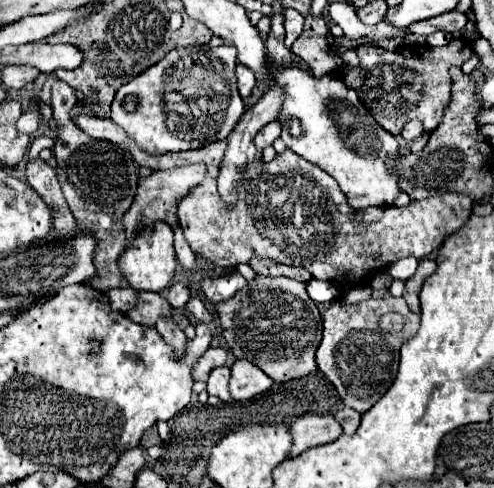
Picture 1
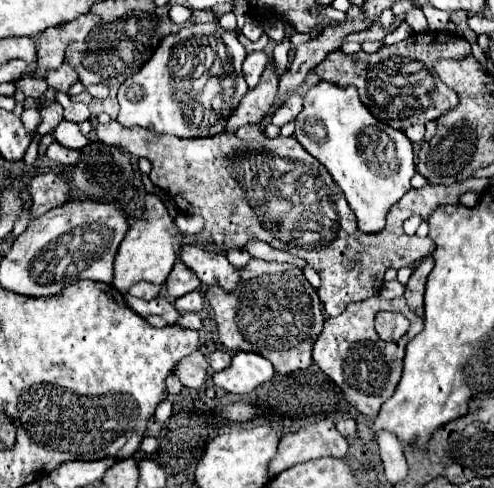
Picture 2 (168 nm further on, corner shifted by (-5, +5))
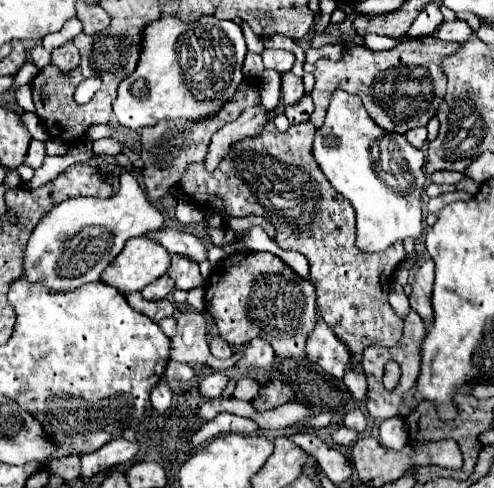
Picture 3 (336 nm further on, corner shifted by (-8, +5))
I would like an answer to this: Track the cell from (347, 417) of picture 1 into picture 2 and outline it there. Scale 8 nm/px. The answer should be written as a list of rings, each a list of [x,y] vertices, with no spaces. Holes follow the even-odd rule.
[[[345,418],[345,420],[337,422],[337,430],[339,430],[345,438],[349,438],[349,436],[353,436],[353,434],[357,432],[357,420],[355,420],[355,418]]]

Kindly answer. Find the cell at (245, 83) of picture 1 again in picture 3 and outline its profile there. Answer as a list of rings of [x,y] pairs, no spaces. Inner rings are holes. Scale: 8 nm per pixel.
[[[264,50],[262,58],[264,58],[264,68],[278,70],[280,74],[288,72],[294,64],[294,54],[288,50]]]

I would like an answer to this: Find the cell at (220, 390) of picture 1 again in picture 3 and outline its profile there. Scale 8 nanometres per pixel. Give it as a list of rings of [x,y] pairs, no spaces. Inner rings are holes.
[[[214,338],[210,342],[210,352],[212,352],[212,356],[216,356],[220,360],[226,360],[226,358],[230,358],[234,354],[234,350],[230,348],[230,344],[224,342],[222,338]]]

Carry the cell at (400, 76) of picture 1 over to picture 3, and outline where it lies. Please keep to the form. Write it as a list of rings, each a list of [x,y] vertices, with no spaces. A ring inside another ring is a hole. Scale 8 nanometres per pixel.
[[[422,36],[410,38],[398,44],[394,50],[386,52],[372,52],[366,46],[352,46],[342,52],[340,62],[320,58],[314,64],[312,72],[316,84],[310,92],[314,100],[314,112],[310,116],[310,122],[314,126],[320,126],[324,122],[330,96],[336,88],[340,88],[350,94],[358,94],[370,118],[388,132],[406,134],[412,128],[426,126],[428,120],[436,116],[438,106],[442,104],[446,94],[446,78],[436,78],[438,72],[442,74],[440,62],[444,56],[454,54],[458,48],[460,44],[456,42],[446,42],[436,36]]]

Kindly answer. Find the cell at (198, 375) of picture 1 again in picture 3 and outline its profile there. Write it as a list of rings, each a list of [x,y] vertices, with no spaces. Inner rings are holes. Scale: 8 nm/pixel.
[[[170,360],[168,366],[166,366],[164,376],[186,382],[186,380],[192,380],[192,378],[196,376],[196,368],[190,366],[190,364],[184,364],[184,362],[174,362],[174,360]]]

